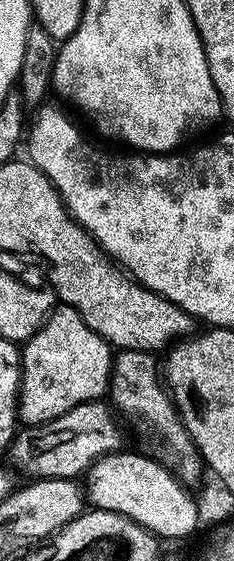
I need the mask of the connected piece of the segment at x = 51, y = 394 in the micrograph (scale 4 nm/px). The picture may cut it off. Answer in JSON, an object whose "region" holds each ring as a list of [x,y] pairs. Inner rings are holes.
{"region":[[[58,303],[30,340],[24,341],[21,354],[21,394],[17,402],[19,420],[25,426],[40,426],[49,420],[67,414],[83,402],[100,400],[109,391],[109,380],[113,376],[114,349],[95,330],[83,322],[83,318],[72,308]]]}

